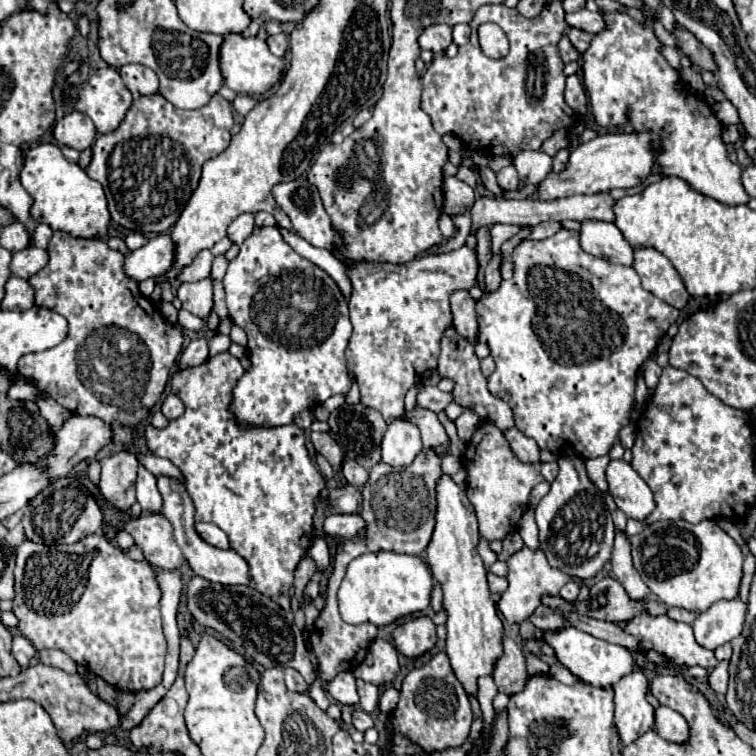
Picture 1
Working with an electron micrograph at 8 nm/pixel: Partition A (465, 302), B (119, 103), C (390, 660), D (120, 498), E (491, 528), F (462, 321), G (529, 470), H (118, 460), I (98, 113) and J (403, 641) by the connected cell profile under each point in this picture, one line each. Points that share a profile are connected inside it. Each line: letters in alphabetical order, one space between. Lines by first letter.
A F
B I
C
D H
E G
J

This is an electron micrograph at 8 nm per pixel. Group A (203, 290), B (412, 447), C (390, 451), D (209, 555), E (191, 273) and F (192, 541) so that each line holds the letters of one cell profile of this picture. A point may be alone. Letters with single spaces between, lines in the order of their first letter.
A
B C
D F
E

